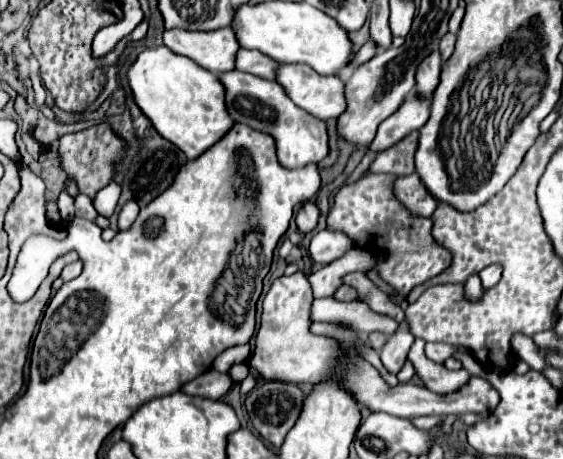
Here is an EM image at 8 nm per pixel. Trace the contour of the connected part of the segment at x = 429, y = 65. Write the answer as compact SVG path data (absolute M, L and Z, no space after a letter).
M433 50L427 58L423 58L423 62L417 66L417 74L415 74L415 92L419 96L427 96L431 98L431 92L437 88L439 84L439 74L441 74L441 54L439 50Z

